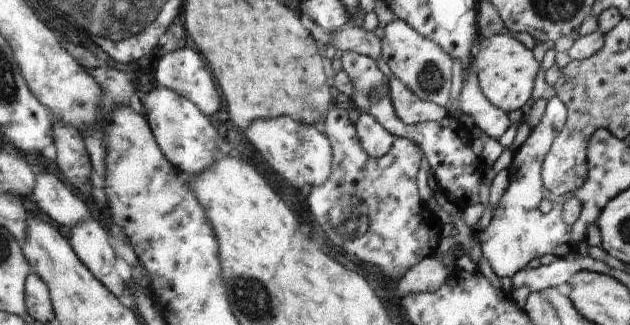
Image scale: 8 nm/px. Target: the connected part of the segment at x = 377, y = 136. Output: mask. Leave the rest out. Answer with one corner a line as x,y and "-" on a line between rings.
367,113
359,115
357,128
360,143
370,157
385,156
396,139
373,116

